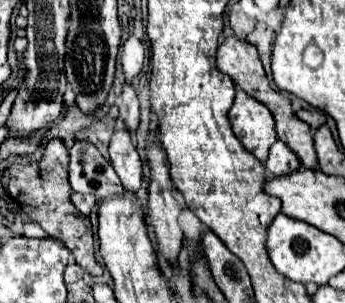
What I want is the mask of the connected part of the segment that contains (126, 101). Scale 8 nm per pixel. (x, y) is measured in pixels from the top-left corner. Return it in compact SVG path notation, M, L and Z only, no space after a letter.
M125 84L123 88L123 96L121 96L121 104L119 104L119 116L125 124L125 128L135 134L137 126L139 126L139 100L135 90L131 88L131 84Z

